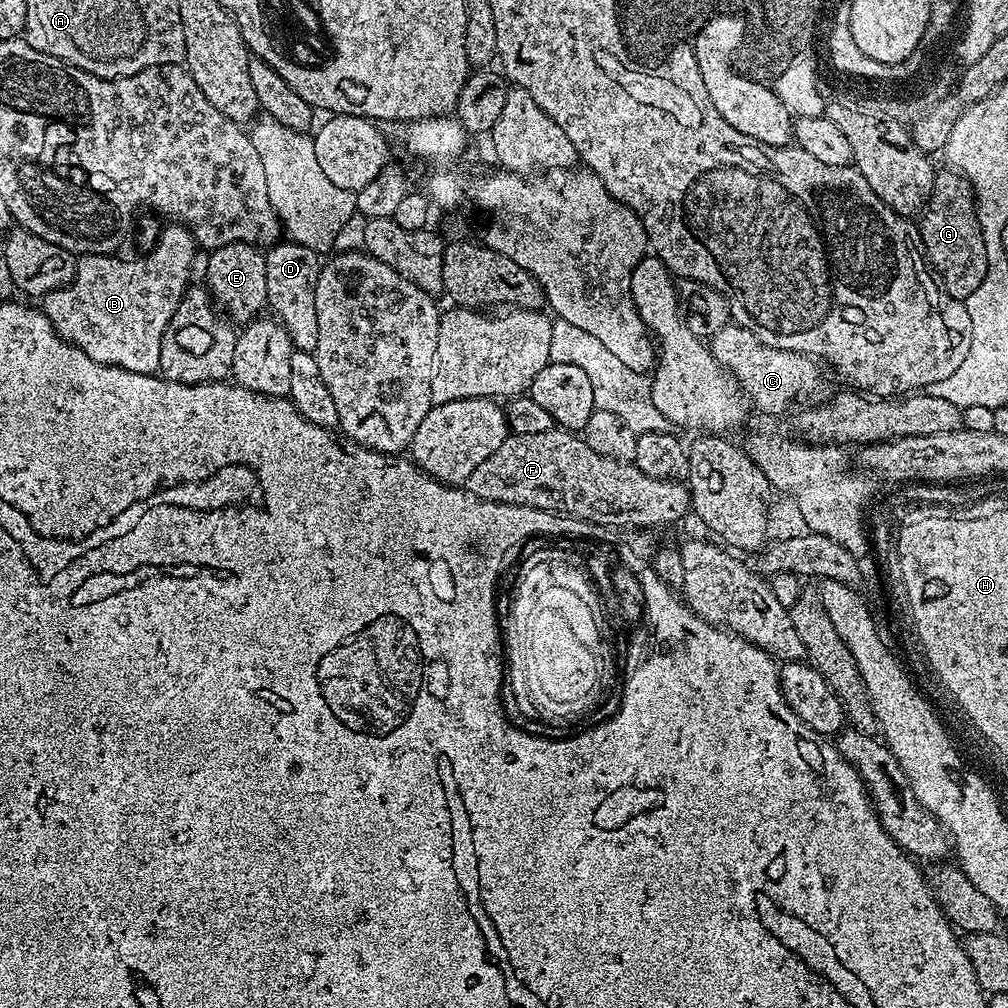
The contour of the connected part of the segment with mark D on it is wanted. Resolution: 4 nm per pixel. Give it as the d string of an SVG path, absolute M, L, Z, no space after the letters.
M282 240L266 253L267 307L279 320L297 351L315 351L318 342L318 318L314 305L314 284L319 272L319 255L293 240Z

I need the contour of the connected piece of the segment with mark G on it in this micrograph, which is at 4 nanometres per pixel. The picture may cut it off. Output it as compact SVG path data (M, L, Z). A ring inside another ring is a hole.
M955 170L947 171L937 171L918 227L922 251L943 291L953 300L964 302L978 290L978 286L982 286L982 278L986 278L990 246L982 238L970 182Z

